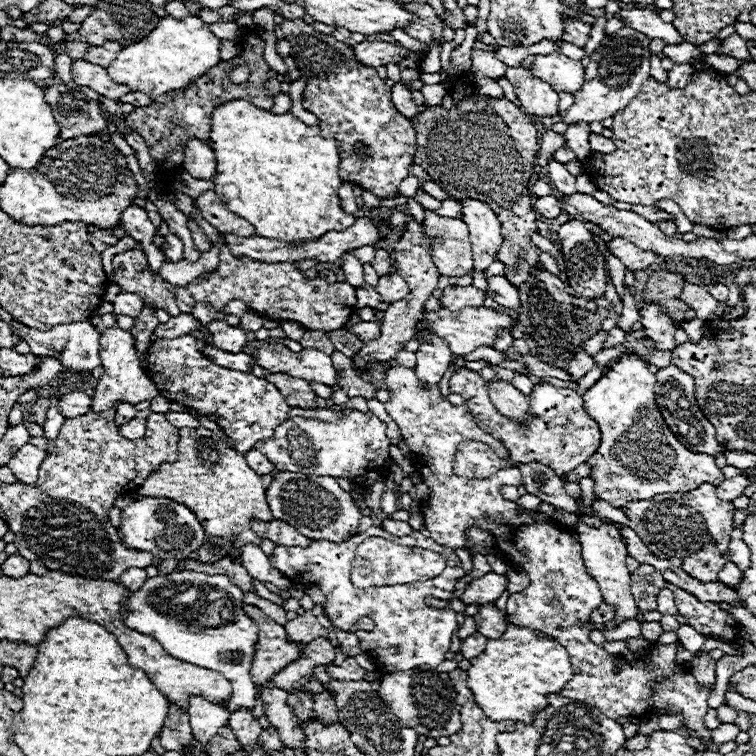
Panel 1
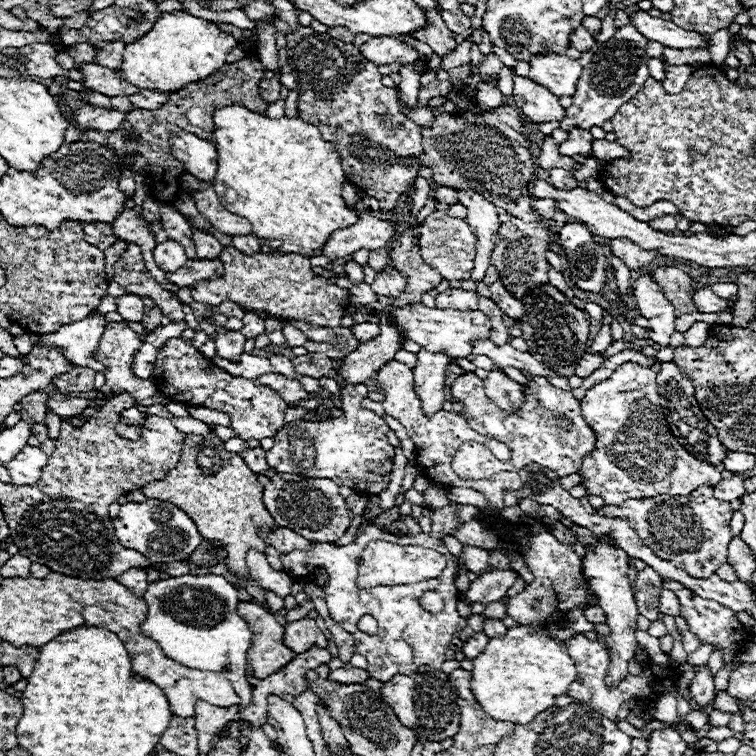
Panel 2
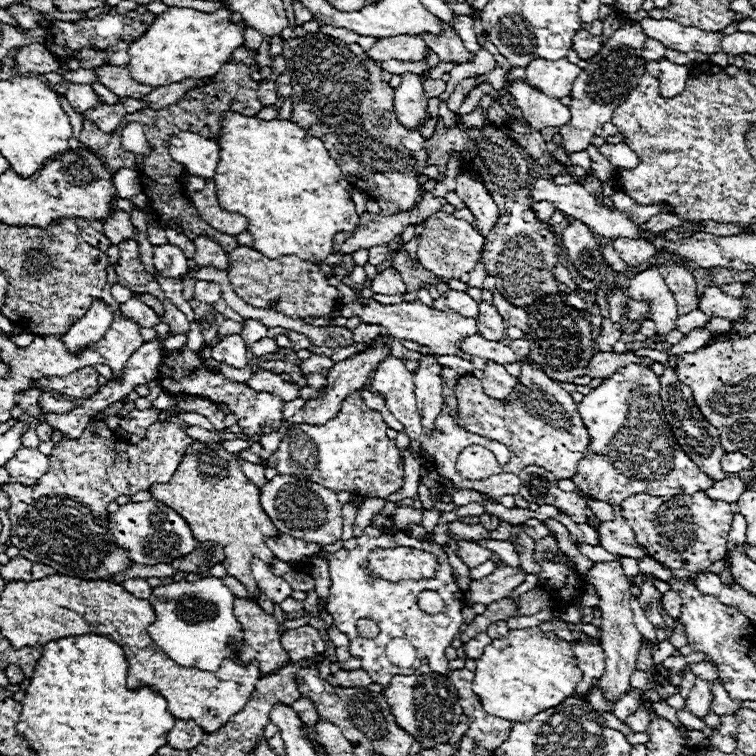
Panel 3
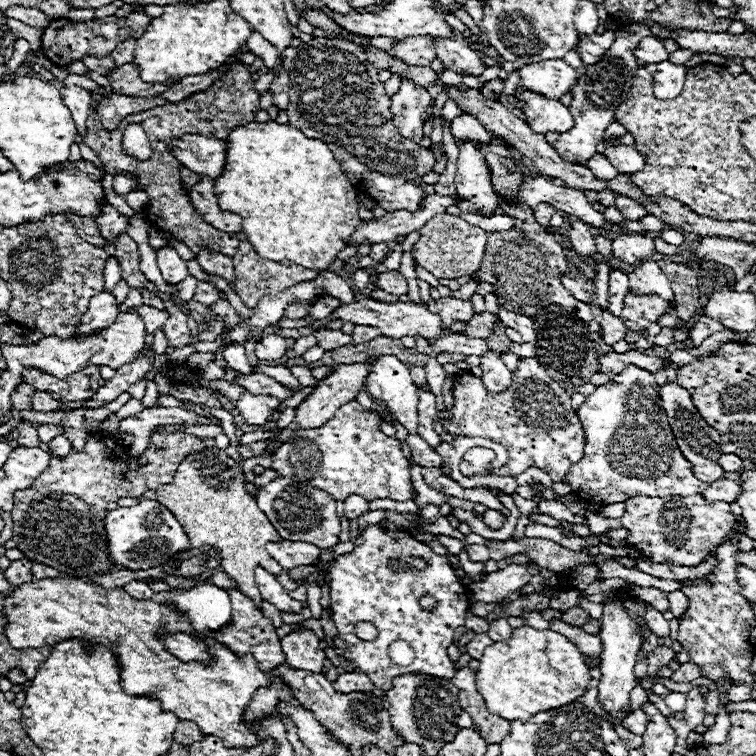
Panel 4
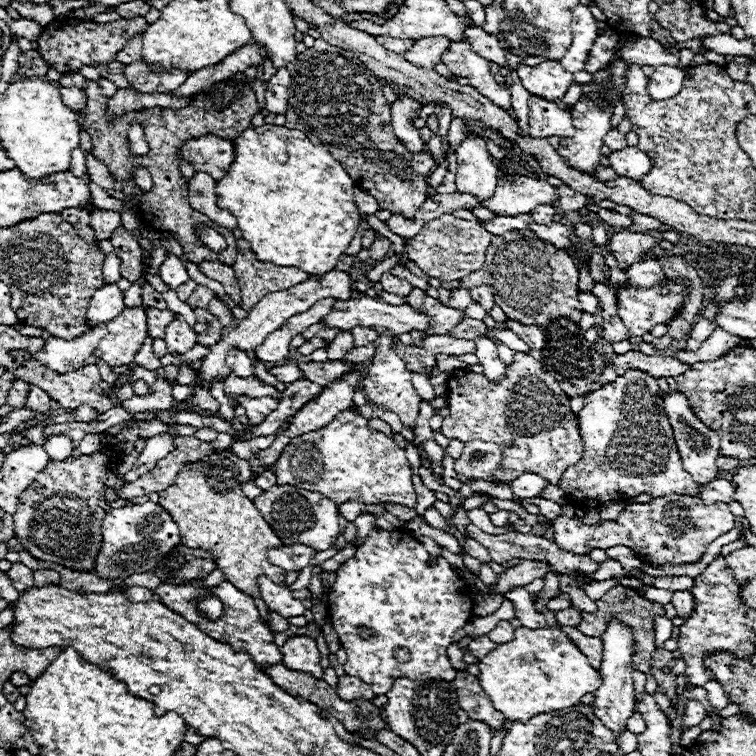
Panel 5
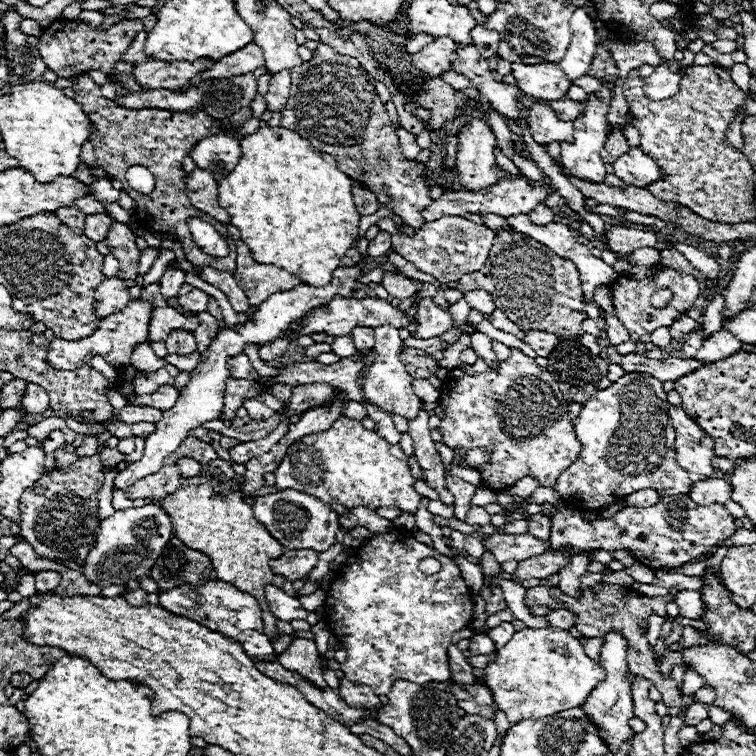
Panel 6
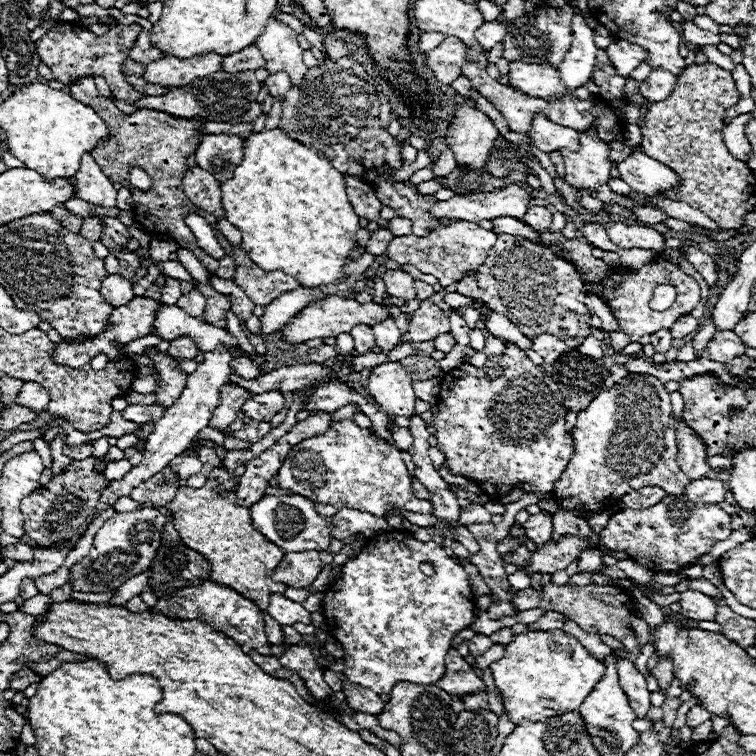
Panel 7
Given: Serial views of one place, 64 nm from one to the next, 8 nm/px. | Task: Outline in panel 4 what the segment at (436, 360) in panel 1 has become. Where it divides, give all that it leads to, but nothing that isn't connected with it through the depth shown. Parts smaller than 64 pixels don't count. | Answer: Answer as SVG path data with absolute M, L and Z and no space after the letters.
M418 388L418 436L430 446L436 446L440 436L434 432L434 420L438 416L438 402L432 390Z

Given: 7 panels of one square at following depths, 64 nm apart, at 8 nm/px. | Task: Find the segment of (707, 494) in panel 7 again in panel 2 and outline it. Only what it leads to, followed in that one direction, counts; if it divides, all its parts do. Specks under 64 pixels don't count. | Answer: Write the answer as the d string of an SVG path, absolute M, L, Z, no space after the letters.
M734 474L734 476L728 478L728 480L720 480L720 484L714 486L714 496L716 496L718 500L728 500L728 502L732 502L732 500L736 500L736 498L742 498L744 492L746 492L746 490L744 490L744 478L738 476L738 474Z

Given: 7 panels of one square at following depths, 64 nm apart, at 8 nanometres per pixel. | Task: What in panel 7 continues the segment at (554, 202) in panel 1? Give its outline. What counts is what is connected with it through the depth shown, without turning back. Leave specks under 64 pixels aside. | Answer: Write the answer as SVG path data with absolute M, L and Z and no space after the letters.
M532 206L524 216L522 216L524 222L528 222L532 228L536 230L544 230L552 224L552 214L544 208L544 206Z

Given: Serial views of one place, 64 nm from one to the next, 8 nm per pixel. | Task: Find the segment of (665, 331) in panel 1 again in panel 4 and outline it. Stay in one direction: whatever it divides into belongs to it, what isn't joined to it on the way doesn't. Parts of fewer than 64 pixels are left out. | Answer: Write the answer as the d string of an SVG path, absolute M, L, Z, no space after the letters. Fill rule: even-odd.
M644 262L640 264L634 272L628 274L630 278L630 292L634 296L644 296L644 294L656 294L666 302L674 302L674 294L670 288L670 282L662 274L656 262ZM668 306L666 312L662 314L662 318L656 320L656 324L658 324L660 328L674 328L678 322L680 322L680 318L676 316L676 308L674 308L674 306Z

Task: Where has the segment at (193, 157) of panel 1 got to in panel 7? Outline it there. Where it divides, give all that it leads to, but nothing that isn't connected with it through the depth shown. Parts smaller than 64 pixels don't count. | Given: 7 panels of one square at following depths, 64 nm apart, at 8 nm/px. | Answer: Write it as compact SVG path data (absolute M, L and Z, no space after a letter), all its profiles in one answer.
M208 134L198 144L194 158L200 168L208 168L216 180L224 182L232 178L236 166L242 162L244 140L228 134Z

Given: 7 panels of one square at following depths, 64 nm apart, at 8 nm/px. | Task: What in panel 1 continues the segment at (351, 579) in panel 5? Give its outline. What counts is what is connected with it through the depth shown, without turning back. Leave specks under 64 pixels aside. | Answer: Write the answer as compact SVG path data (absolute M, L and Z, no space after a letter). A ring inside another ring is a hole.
M372 526L362 534L353 535L345 542L330 542L330 540L312 540L308 548L300 546L274 546L270 564L284 572L292 582L298 584L316 584L324 596L326 596L326 614L334 622L336 628L350 632L350 626L358 622L360 618L370 618L374 622L374 630L356 630L354 634L360 640L362 650L372 656L374 664L382 674L388 674L392 670L410 670L416 666L430 666L436 668L440 662L444 662L444 654L450 650L450 640L454 630L458 628L456 612L448 608L430 608L426 604L428 596L434 596L438 600L452 600L452 590L456 582L466 576L460 558L454 554L452 548L444 548L436 544L434 540L422 536L420 532L410 532L408 536L392 536L380 526ZM368 536L384 536L386 540L392 540L396 544L404 544L410 548L428 548L432 552L440 552L446 558L446 568L436 578L412 582L412 584L394 584L394 586L374 586L368 590L354 588L350 582L350 564L354 560L356 548L360 542L364 542Z

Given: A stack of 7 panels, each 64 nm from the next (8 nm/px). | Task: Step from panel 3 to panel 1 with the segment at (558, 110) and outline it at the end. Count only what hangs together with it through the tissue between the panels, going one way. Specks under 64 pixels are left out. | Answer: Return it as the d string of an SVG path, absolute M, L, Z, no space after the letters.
M522 64L508 66L506 78L512 82L520 106L530 116L550 116L558 112L558 92L548 82L532 76L530 68Z

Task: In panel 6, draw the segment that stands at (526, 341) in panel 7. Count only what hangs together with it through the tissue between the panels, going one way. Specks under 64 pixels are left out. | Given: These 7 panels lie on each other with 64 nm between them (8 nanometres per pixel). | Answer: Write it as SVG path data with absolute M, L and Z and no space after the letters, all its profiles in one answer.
M496 308L496 310L490 314L490 324L492 324L494 328L498 328L498 330L512 332L514 336L522 338L522 332L520 332L520 328L518 328L518 326L516 326L512 320L508 320L508 318L506 318L506 314L504 314L500 308Z

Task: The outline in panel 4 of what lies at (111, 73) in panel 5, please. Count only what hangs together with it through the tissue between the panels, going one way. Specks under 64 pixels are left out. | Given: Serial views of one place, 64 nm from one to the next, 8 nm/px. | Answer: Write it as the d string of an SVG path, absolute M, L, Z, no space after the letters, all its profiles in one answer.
M84 56L82 62L84 62L84 66L86 66L88 70L94 70L94 72L98 72L98 74L104 74L104 72L116 68L116 64L112 64L112 58L110 58L110 56L104 56L104 58Z

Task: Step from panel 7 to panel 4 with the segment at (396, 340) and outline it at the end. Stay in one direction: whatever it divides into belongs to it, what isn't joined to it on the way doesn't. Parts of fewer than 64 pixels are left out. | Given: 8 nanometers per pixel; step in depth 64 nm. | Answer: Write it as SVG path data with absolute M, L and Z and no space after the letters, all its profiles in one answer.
M390 354L380 356L372 364L366 390L374 400L384 402L410 434L418 432L418 394L404 362Z

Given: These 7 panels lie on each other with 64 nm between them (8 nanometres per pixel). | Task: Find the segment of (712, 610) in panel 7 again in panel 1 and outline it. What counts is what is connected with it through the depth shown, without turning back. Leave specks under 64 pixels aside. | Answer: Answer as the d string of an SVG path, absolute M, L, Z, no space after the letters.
M664 588L664 590L660 590L660 594L658 594L658 598L656 598L656 610L660 612L660 614L678 614L678 608L676 608L676 602L674 602L674 594L668 590L668 588Z

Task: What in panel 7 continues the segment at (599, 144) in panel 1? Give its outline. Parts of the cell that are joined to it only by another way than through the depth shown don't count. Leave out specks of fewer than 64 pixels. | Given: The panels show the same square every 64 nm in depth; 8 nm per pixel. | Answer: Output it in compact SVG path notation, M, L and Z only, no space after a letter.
M632 152L626 160L618 162L616 170L620 178L636 192L644 192L648 196L656 196L658 190L670 188L676 182L676 174L672 170L642 152Z

